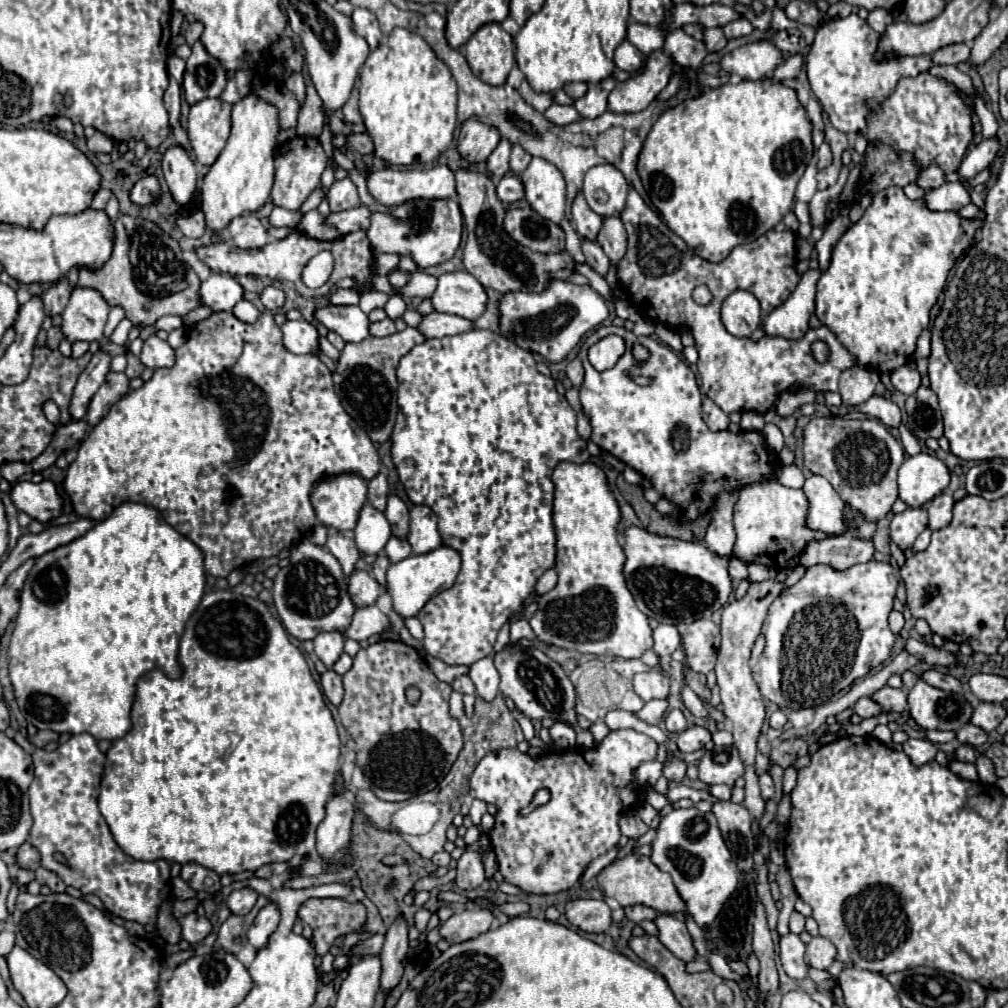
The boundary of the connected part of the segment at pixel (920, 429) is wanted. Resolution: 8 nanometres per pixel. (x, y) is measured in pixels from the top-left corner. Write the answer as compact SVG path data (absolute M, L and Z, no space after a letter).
M920 386L916 394L908 396L906 400L906 416L908 416L908 430L920 438L940 438L942 436L942 414L938 408L936 394Z

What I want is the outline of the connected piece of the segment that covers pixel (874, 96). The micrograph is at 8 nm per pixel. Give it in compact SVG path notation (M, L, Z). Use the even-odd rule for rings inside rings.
M858 14L846 18L832 18L818 26L810 54L806 56L806 72L810 88L820 100L832 126L844 134L858 134L864 128L864 116L868 108L876 108L880 100L888 98L902 76L916 76L922 70L930 70L934 60L930 54L920 56L890 56L876 60L878 42L882 34L872 30L870 24Z

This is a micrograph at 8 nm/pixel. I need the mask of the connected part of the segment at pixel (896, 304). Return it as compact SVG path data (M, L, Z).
M898 186L880 190L880 192L874 196L872 204L866 208L864 216L862 216L856 224L852 224L852 226L846 230L846 234L840 238L840 242L836 244L836 248L834 248L834 252L832 252L830 268L828 268L826 272L822 272L822 276L820 276L820 280L818 280L818 290L816 290L816 316L818 316L818 320L820 320L822 324L826 324L826 326L838 336L838 340L856 356L858 366L872 368L872 370L876 370L876 372L892 372L892 370L904 366L904 364L910 360L910 356L912 356L912 352L914 352L914 348L916 348L916 338L918 338L918 334L920 334L920 332L928 326L928 322L930 322L930 308L936 304L940 292L944 290L944 284L946 284L946 278L948 278L950 268L954 266L954 260L956 260L966 248L970 248L970 244L974 242L974 234L976 234L976 230L980 228L980 224L982 224L980 220L962 220L962 218L958 218L956 212L932 212L932 210L928 210L928 208L924 206L922 200L910 200L910 198L906 198L906 194L902 192L902 188L898 188Z

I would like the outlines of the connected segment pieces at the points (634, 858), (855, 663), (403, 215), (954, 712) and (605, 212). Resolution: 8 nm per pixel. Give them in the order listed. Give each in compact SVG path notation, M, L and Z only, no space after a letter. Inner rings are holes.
M628 854L616 862L612 862L610 866L602 868L596 874L596 886L602 890L602 894L606 898L614 898L618 900L618 904L622 908L626 906L634 906L634 904L644 904L654 908L660 914L678 914L684 912L684 902L676 892L676 886L672 884L670 874L660 872L648 856L640 856L640 854Z
M870 560L864 564L854 564L846 570L834 570L832 566L818 564L810 566L806 574L790 588L782 592L784 602L776 602L768 616L768 628L762 628L760 638L756 640L750 656L750 668L754 680L760 686L764 698L772 700L780 708L814 708L828 702L840 690L848 688L854 680L868 674L872 668L880 666L890 658L896 636L888 628L888 614L894 610L894 598L900 584L900 574L888 564ZM856 594L862 602L860 608L848 608L846 596ZM770 624L788 624L788 628L770 628Z
M412 200L388 214L374 212L368 228L368 238L374 254L396 252L400 256L410 254L418 268L430 268L442 264L454 256L460 246L462 234L462 212L456 200Z
M922 680L908 692L908 714L924 730L960 730L970 722L972 710L964 696L938 690Z
M600 164L586 172L582 194L588 206L602 218L618 218L626 206L628 192L626 178L612 164Z

